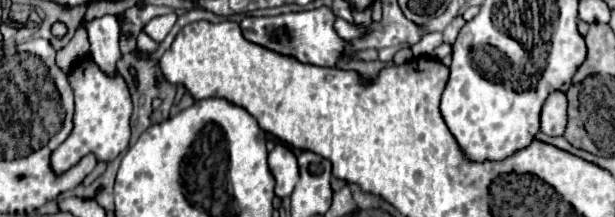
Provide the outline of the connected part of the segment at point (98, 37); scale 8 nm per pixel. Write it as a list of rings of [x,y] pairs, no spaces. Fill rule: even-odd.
[[[102,16],[86,24],[90,36],[90,56],[104,70],[104,74],[116,74],[116,62],[120,60],[120,22],[116,16]]]

